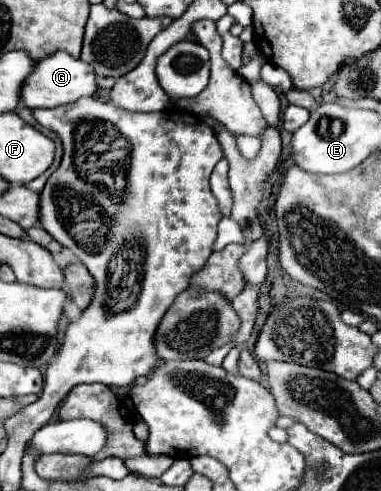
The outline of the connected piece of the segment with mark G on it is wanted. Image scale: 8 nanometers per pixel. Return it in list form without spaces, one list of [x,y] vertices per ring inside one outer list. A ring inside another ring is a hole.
[[[59,50],[35,64],[31,76],[27,76],[25,82],[21,84],[19,94],[21,94],[21,104],[27,108],[55,108],[59,104],[69,104],[83,96],[91,96],[95,90],[97,86],[93,68],[89,64],[83,64],[83,60],[77,60],[67,52]]]

